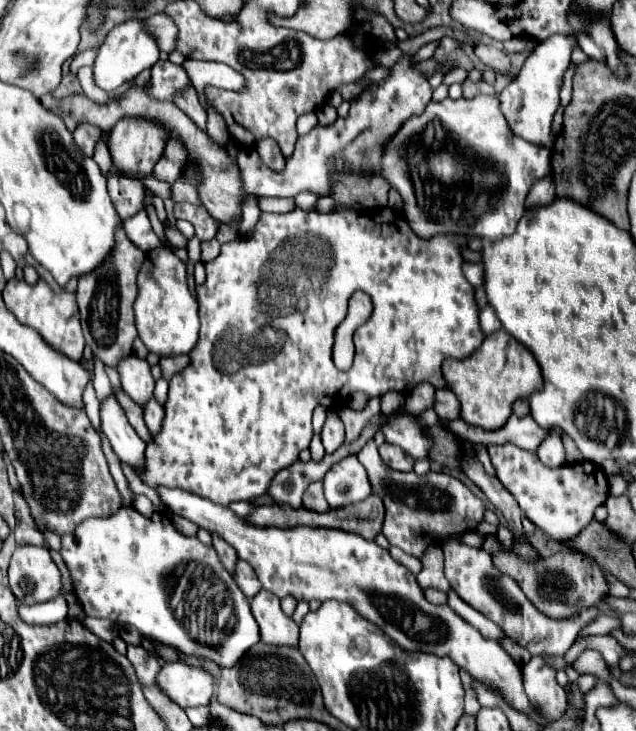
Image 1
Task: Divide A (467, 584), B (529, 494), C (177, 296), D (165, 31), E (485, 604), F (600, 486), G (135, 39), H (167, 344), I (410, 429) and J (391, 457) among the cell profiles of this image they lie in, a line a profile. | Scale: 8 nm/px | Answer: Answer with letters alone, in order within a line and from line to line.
A E
B F
C H
D
G
I
J

